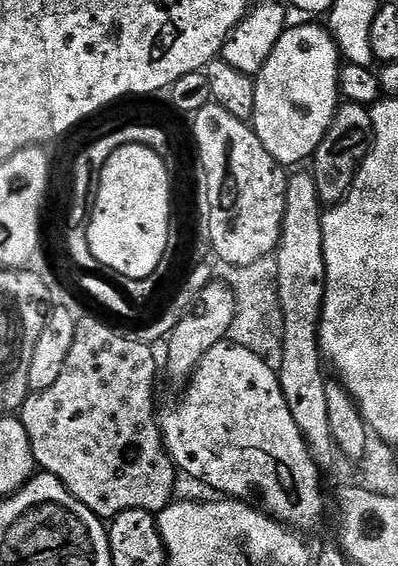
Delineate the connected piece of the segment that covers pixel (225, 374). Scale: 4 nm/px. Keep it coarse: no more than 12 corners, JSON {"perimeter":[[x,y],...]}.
{"perimeter":[[228,341],[160,412],[182,476],[294,529],[323,472],[266,356]]}

